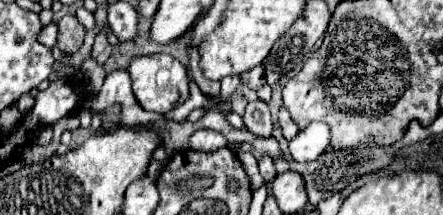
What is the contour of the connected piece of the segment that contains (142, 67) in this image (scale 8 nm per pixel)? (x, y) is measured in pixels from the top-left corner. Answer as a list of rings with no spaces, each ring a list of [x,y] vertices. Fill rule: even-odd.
[[[153,54],[153,56],[137,56],[137,58],[133,56],[133,60],[129,60],[127,72],[133,82],[133,94],[145,110],[167,114],[175,106],[183,104],[189,96],[187,70],[179,60],[175,60],[169,54]]]

